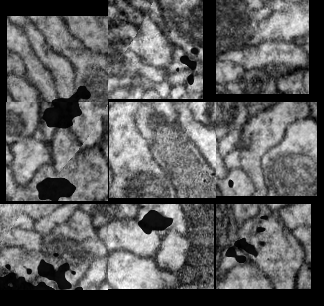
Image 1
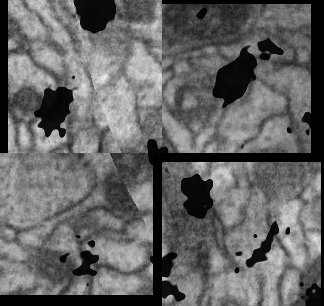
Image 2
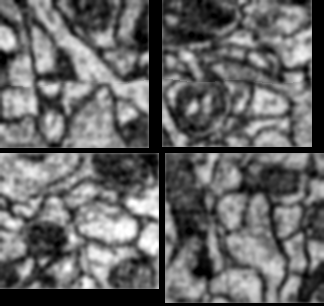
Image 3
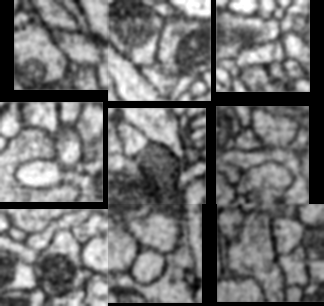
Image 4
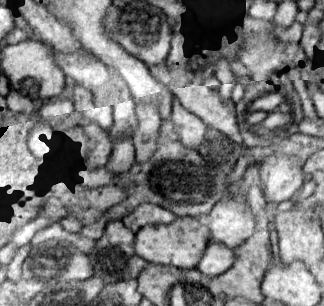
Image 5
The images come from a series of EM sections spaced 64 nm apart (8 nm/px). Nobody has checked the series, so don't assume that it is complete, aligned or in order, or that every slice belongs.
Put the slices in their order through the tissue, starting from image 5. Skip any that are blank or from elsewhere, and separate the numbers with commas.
5, 4, 3, 2, 1

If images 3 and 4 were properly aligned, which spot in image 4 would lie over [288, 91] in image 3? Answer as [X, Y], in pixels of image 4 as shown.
[293, 121]

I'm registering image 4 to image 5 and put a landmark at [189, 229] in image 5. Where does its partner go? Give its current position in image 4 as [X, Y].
[124, 234]

